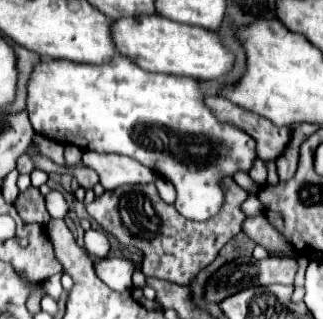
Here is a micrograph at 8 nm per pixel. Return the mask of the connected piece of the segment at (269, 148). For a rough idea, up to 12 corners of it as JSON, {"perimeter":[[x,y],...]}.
{"perimeter":[[207,97],[219,119],[255,137],[259,159],[277,161],[291,127],[277,127],[223,97]]}

